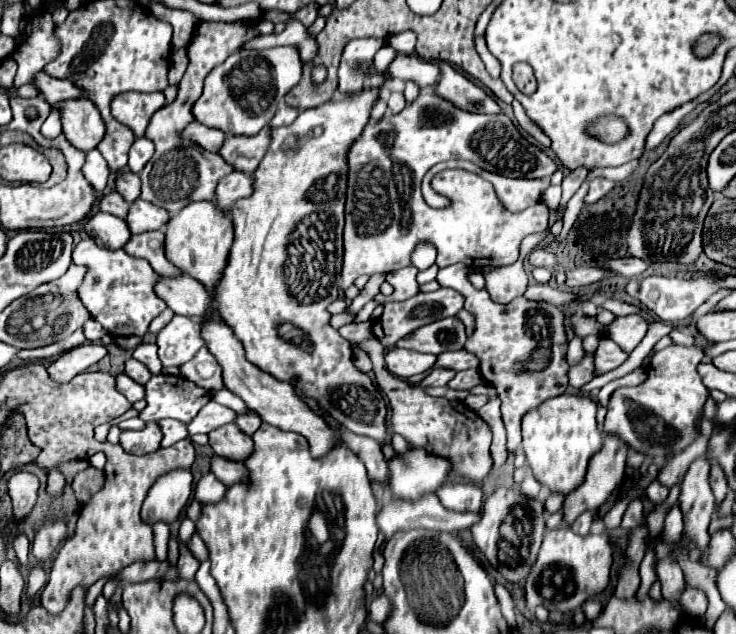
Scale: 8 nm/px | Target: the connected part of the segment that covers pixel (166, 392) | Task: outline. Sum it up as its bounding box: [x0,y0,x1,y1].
[140,375,210,423]

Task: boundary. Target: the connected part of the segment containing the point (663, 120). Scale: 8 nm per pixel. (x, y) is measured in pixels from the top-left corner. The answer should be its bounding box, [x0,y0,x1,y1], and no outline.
[646,97,704,149]

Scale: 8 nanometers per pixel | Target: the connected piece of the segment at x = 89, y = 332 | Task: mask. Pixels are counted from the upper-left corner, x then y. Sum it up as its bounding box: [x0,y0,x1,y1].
[84,319,106,341]

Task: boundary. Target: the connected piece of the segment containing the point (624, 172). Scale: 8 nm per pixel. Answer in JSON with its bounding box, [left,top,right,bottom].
[586,161,640,183]

